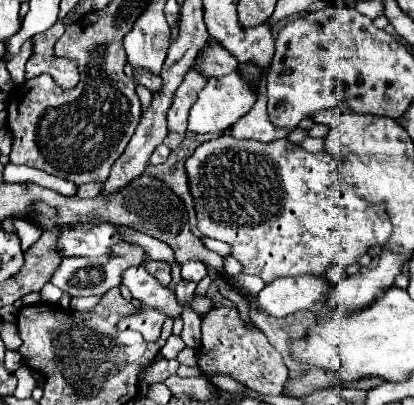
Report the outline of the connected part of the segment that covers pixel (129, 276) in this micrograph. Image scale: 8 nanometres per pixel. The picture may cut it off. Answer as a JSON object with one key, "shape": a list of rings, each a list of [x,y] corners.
{"shape":[[[133,266],[125,270],[122,284],[130,291],[133,298],[141,302],[138,313],[122,318],[118,330],[131,328],[141,332],[147,342],[159,338],[165,318],[177,318],[181,314],[181,306],[175,300],[175,294],[161,286],[143,266]]]}

